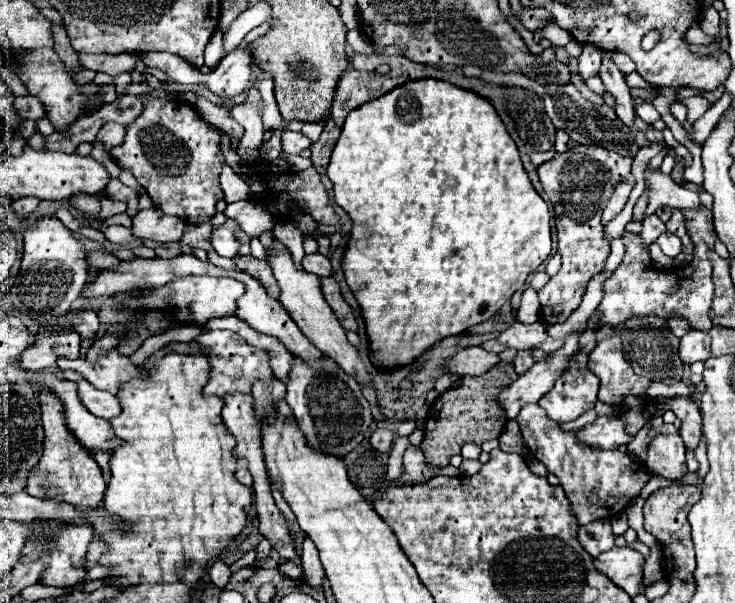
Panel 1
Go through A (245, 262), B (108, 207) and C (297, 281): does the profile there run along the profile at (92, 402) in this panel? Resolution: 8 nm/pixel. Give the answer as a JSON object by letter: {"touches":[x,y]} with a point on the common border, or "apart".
{"A":"apart","B":"apart","C":"apart"}

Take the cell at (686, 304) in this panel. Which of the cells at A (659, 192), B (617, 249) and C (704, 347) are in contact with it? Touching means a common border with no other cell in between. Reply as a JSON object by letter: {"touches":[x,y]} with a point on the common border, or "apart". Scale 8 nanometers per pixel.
{"A":{"touches":[691,209]},"B":{"touches":[622,256]},"C":{"touches":[700,329]}}

